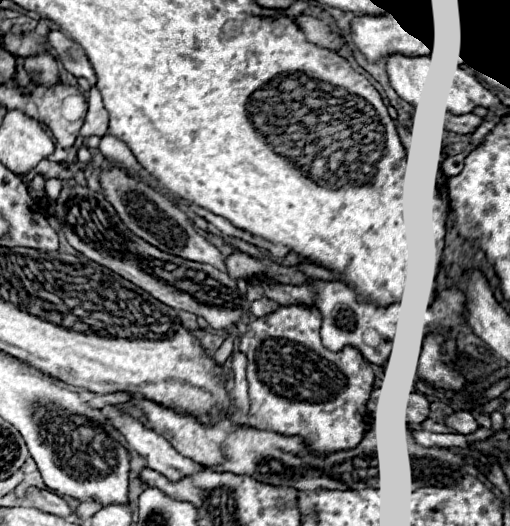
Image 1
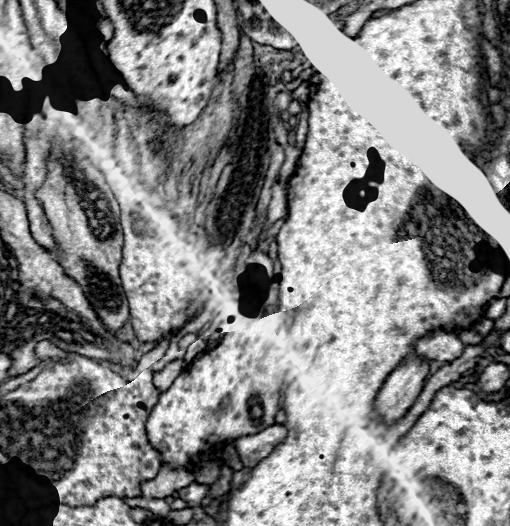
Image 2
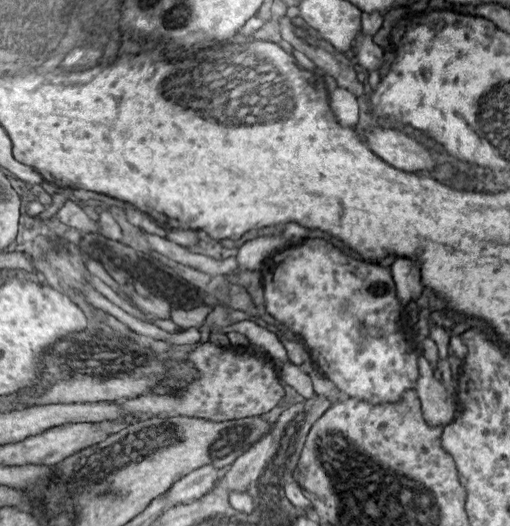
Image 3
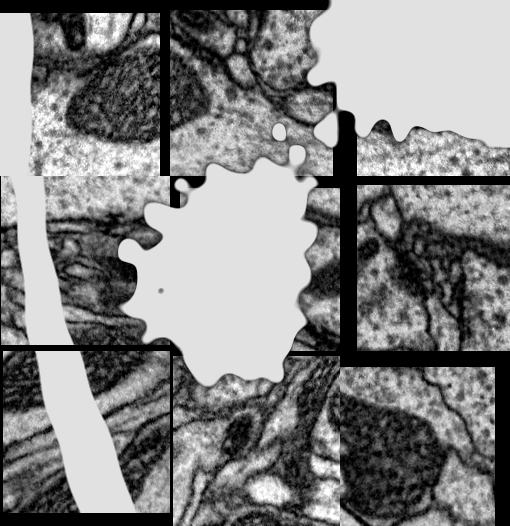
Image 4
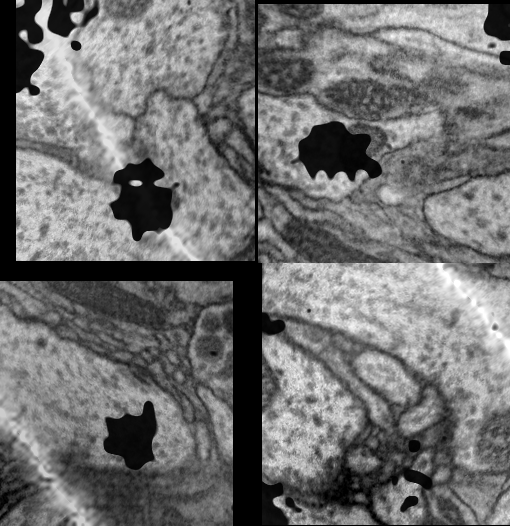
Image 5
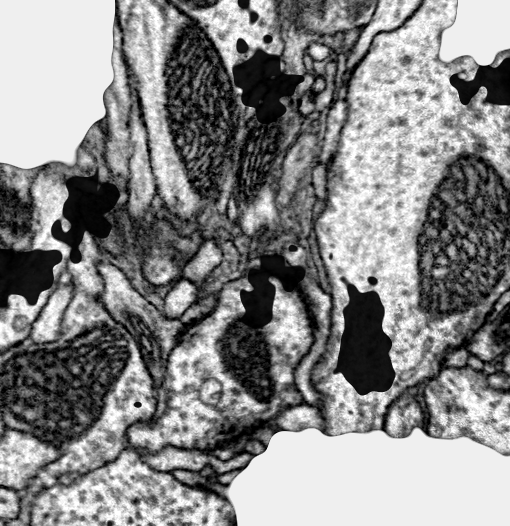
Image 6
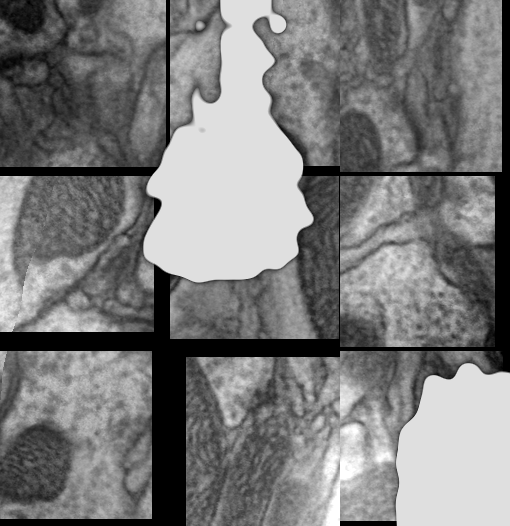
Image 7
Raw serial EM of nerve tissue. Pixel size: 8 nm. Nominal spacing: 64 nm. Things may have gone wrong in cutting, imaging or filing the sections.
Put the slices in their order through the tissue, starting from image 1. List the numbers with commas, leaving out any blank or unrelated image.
1, 7, 6, 4, 3, 2, 5

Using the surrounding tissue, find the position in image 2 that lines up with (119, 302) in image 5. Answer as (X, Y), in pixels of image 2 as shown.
(252, 120)

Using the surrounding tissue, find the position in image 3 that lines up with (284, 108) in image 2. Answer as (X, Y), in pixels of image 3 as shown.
(81, 214)

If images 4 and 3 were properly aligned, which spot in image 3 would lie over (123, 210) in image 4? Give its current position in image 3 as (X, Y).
(173, 210)

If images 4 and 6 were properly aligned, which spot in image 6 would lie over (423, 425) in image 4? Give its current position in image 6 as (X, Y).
(77, 438)

